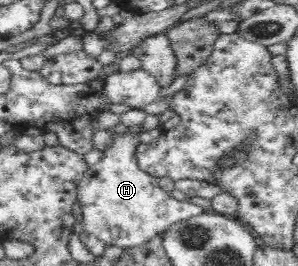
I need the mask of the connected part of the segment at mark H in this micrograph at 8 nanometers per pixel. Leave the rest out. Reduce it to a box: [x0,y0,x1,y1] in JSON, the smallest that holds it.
[78,123,206,247]

